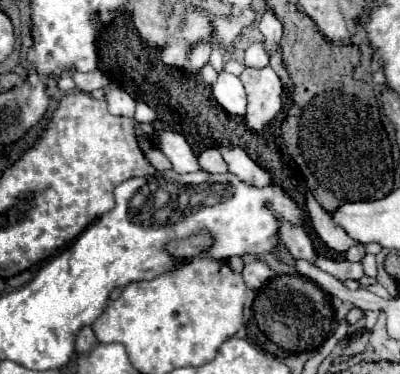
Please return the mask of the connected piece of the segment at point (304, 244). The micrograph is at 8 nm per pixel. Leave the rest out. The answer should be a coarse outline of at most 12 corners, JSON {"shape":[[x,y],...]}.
{"shape":[[279,218],[279,240],[293,258],[315,262],[301,224]]}

